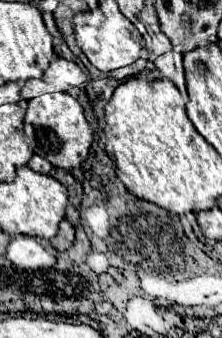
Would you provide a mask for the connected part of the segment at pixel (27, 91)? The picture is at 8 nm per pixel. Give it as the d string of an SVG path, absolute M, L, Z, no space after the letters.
M56 58L40 80L26 80L26 84L20 90L20 96L24 100L30 100L44 92L68 92L72 88L82 86L86 80L88 74L76 62Z

